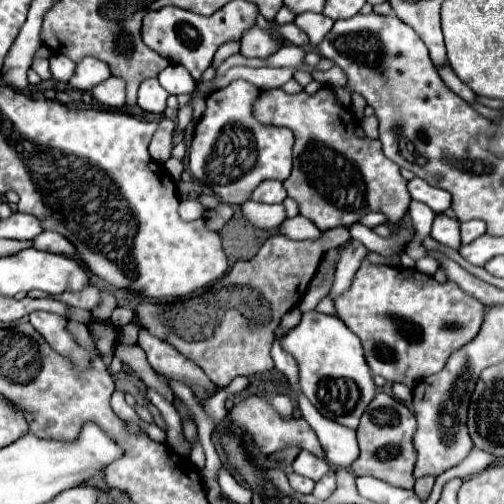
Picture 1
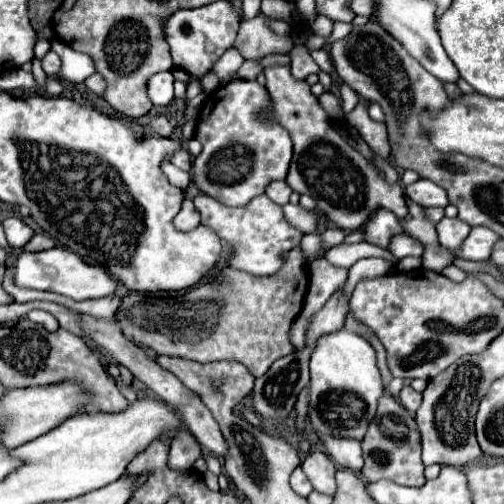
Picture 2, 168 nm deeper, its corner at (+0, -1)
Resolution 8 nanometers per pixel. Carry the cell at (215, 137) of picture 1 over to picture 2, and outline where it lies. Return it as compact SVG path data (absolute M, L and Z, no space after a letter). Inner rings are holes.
M238 78L212 92L208 102L202 104L194 134L194 138L202 144L202 152L192 164L192 182L196 184L198 190L202 190L204 194L216 198L226 206L246 206L254 196L264 194L266 184L270 184L272 180L286 178L288 164L292 160L292 140L286 128L266 118L270 106L272 106L270 94L256 80L248 82Z

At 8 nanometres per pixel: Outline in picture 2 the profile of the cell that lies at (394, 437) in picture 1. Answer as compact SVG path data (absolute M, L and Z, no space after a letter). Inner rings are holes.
M384 394L378 404L378 412L368 426L368 432L362 440L364 450L364 468L362 476L368 482L376 482L380 478L390 478L402 486L422 486L424 478L424 464L422 464L422 446L420 446L420 432L416 426L414 416L392 396Z

